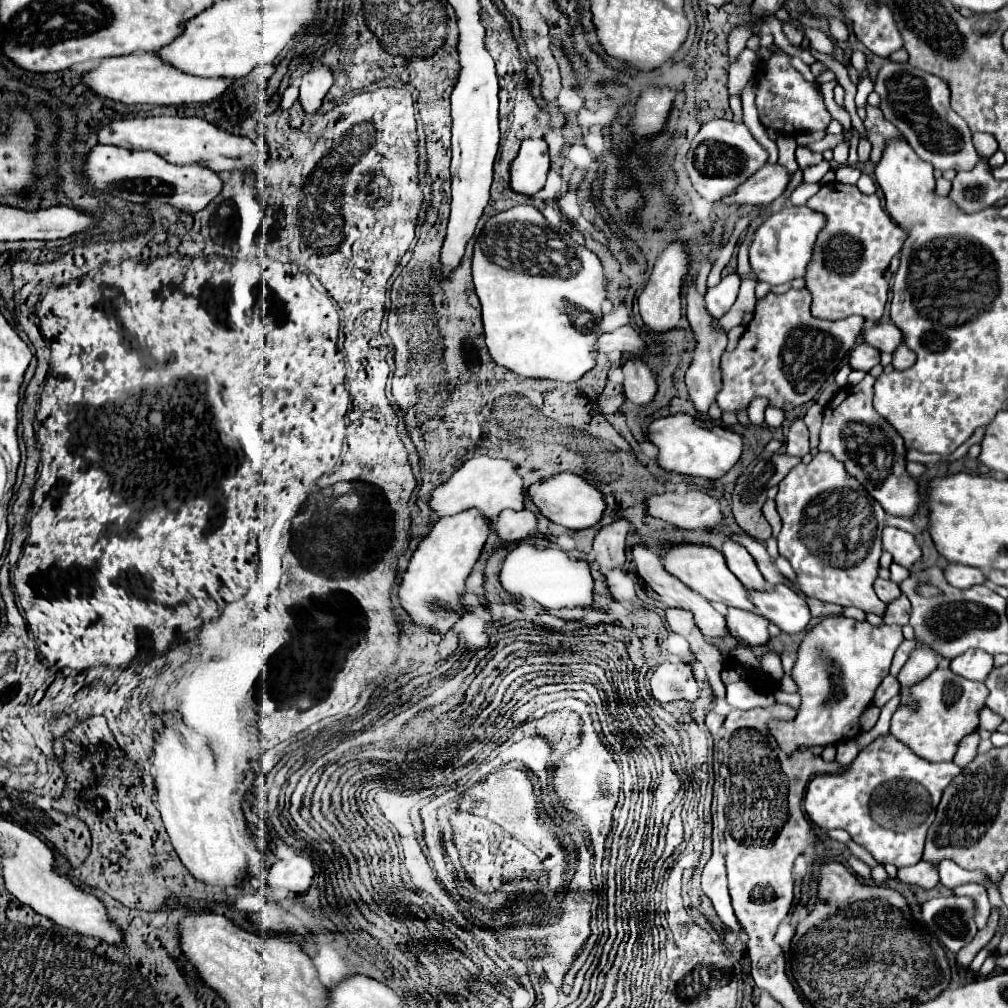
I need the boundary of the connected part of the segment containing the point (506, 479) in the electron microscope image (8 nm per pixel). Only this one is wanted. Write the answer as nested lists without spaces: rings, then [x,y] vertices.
[[[475,456],[467,460],[447,482],[435,486],[429,492],[429,510],[433,518],[453,516],[471,508],[477,508],[487,520],[495,518],[501,510],[523,508],[523,482],[515,472],[515,464],[509,460],[495,460],[489,456]]]

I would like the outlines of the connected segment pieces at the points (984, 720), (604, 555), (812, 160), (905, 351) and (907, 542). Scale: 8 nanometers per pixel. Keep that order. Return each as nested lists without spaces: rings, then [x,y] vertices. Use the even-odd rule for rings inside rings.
[[[983,708],[979,718],[981,718],[981,726],[983,726],[985,730],[989,730],[989,732],[995,732],[997,726],[1003,722],[1003,718],[1001,718],[999,714],[995,714],[993,710],[989,710],[989,708]]]
[[[619,518],[603,526],[593,542],[597,562],[601,568],[617,568],[625,562],[625,536],[627,536],[627,518]]]
[[[797,146],[795,156],[797,156],[797,164],[799,164],[801,170],[805,170],[805,168],[809,168],[809,166],[815,166],[815,164],[819,164],[819,162],[823,160],[823,154],[811,152],[811,150],[805,148],[805,146]]]
[[[899,344],[899,346],[895,348],[895,352],[893,352],[893,368],[905,370],[905,368],[909,368],[913,362],[915,362],[915,354],[913,354],[907,346]]]
[[[887,526],[883,530],[883,548],[893,554],[893,560],[905,568],[911,568],[921,558],[921,546],[915,536]]]

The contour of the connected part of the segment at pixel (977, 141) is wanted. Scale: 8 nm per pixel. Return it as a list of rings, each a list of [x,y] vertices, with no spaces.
[[[975,132],[973,134],[973,146],[977,148],[977,152],[983,156],[983,158],[989,158],[995,150],[997,150],[997,142],[991,134],[981,134],[981,132]]]

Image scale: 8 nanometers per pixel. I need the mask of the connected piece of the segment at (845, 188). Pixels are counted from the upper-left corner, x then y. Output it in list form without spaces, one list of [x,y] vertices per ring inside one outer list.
[[[831,182],[823,184],[807,206],[825,216],[825,226],[813,246],[813,258],[805,272],[807,288],[813,296],[811,314],[815,318],[839,320],[849,314],[859,314],[867,322],[877,322],[883,316],[889,284],[883,278],[891,258],[905,242],[901,230],[881,208],[879,198],[859,194],[857,186]]]

